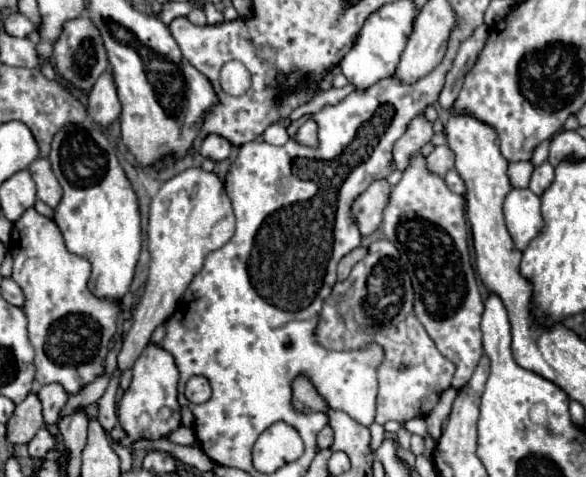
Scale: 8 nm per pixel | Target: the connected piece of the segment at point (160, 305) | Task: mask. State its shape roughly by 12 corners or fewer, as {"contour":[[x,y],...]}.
{"contour":[[213,172],[167,180],[149,210],[149,278],[117,356],[133,366],[235,216]]}

